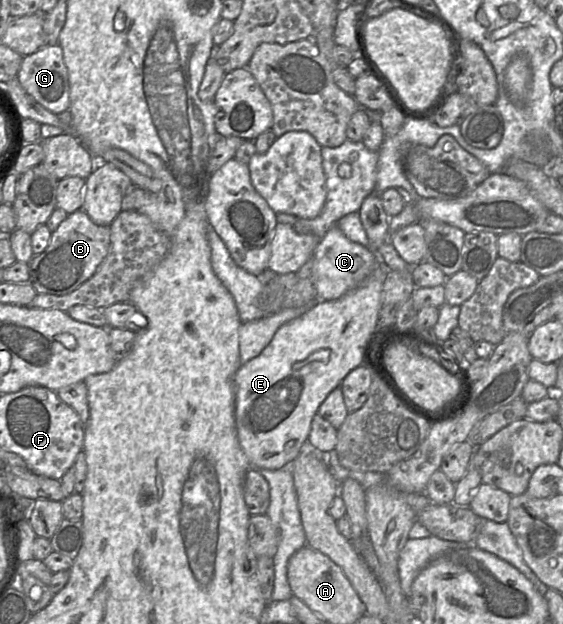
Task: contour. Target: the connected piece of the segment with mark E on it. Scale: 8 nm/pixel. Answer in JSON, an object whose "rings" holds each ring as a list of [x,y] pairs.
{"rings":[[[378,262],[373,272],[355,289],[331,301],[315,301],[303,315],[285,323],[271,342],[255,358],[235,373],[235,424],[239,444],[251,468],[278,470],[293,461],[307,448],[312,419],[321,403],[353,369],[365,363],[378,333],[381,293],[388,267]]]}

